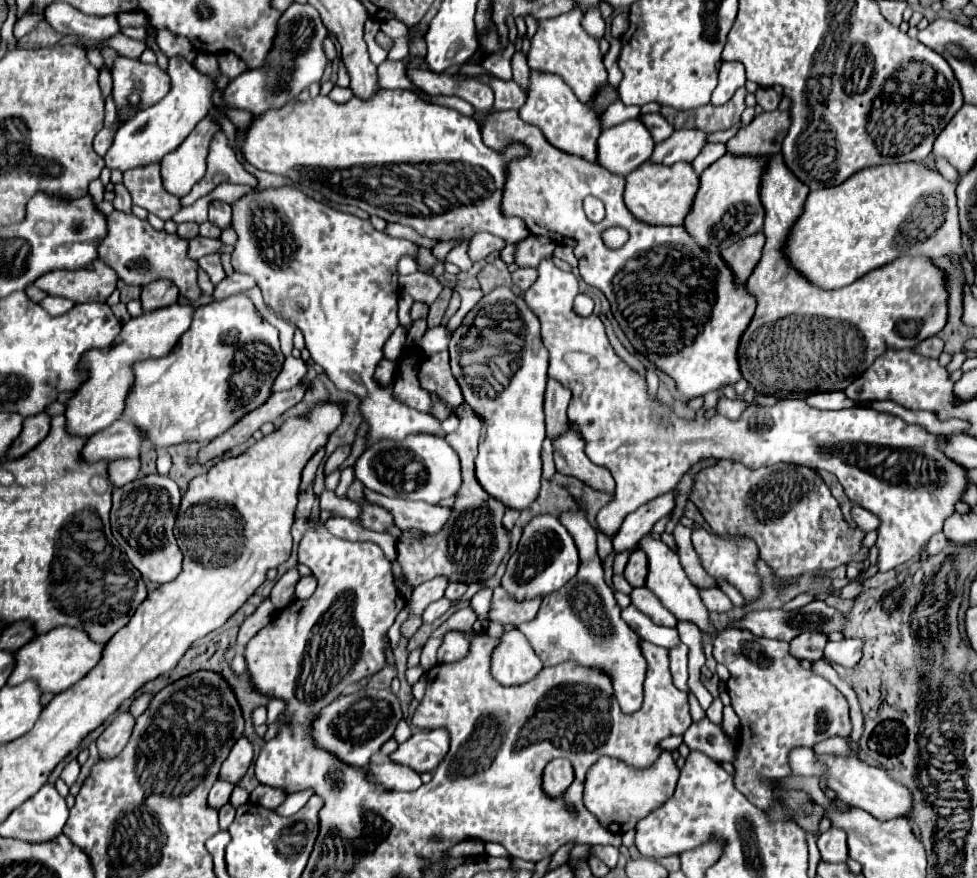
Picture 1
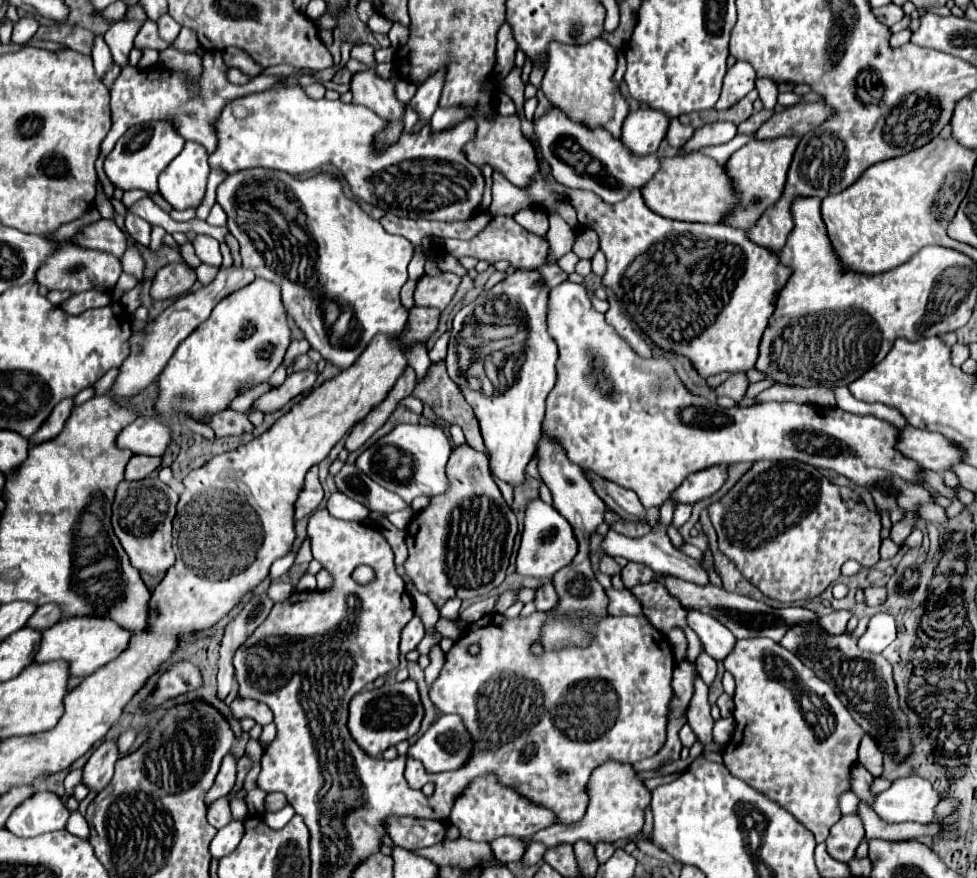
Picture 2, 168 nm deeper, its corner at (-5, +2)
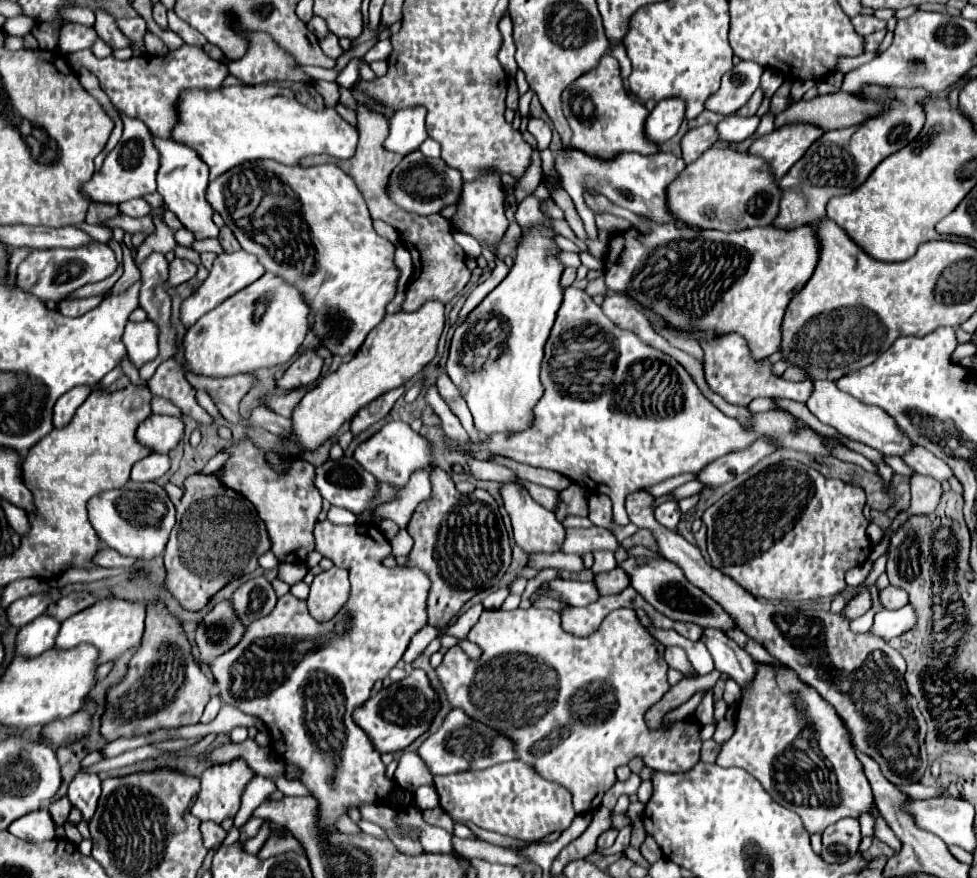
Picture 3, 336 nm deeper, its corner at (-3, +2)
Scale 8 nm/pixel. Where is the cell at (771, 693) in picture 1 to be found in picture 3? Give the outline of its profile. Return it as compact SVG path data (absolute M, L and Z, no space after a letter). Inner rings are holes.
M756 662L754 678L748 682L748 686L742 688L736 732L726 744L722 744L716 764L724 768L738 766L750 772L778 804L794 810L802 818L808 834L822 834L824 828L846 816L858 818L862 812L868 812L874 802L868 778L864 776L862 764L856 758L852 736L842 718L810 684L802 682L800 676L788 666Z

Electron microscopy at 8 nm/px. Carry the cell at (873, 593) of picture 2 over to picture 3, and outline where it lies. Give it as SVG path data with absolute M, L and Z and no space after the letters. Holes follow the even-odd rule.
M886 586L884 590L880 590L878 598L880 598L882 606L888 610L898 610L908 604L908 594L900 588L894 588L894 586Z

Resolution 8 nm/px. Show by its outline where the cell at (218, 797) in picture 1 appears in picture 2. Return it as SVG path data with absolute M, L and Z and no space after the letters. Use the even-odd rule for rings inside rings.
M220 798L220 800L216 800L216 802L210 804L208 822L216 830L220 830L220 828L224 828L226 824L232 822L232 812L230 812L230 806L228 806L228 800L226 798Z

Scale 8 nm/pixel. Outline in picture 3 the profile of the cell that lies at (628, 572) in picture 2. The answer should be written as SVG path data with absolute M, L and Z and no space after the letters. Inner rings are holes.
M614 568L612 572L598 574L598 576L594 576L594 580L596 580L596 586L600 586L600 594L602 596L616 594L616 592L620 592L620 590L630 586L630 578L622 568Z

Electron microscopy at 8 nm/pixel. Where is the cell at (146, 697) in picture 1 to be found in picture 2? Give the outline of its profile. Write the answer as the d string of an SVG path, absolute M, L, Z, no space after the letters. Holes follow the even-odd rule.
M134 730L124 732L124 734L122 734L122 736L116 740L116 748L118 748L120 758L126 756L126 754L132 750L134 742L136 742L136 732L134 732Z

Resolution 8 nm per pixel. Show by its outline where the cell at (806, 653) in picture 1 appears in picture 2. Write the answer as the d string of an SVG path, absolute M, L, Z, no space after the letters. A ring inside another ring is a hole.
M836 610L836 612L820 618L820 626L822 626L828 634L838 636L838 634L842 634L842 630L846 630L846 624L848 624L850 618L852 618L852 614L850 614L848 610Z

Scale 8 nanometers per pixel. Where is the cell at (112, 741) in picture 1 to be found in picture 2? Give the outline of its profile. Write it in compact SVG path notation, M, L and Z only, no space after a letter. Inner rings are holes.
M114 740L102 742L92 752L88 762L82 766L82 784L92 792L104 790L108 786L108 782L112 780L116 760L118 760L116 742Z

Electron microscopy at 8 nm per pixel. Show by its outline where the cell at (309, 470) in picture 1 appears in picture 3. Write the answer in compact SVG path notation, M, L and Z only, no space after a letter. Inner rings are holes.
M250 440L238 442L230 446L226 452L230 452L230 460L216 472L218 478L224 482L224 486L244 494L250 502L254 502L260 518L266 522L268 534L272 538L272 552L280 562L294 562L304 564L306 554L314 550L314 538L312 528L318 520L318 514L322 510L322 496L314 486L316 468L306 460L296 460L288 474L276 476L276 472L266 466L264 452L254 448ZM298 490L304 490L306 496L298 496Z

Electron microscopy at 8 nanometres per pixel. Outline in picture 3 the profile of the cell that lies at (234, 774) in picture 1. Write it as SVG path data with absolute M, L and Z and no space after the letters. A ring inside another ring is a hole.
M232 760L208 768L202 776L202 790L190 808L200 820L222 822L226 816L234 816L240 808L240 794L246 782L254 776L244 760Z

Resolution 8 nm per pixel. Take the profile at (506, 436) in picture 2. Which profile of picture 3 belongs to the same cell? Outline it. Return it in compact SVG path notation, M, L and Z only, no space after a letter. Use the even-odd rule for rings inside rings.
M534 224L524 230L522 242L518 246L514 266L510 268L508 276L488 294L476 310L468 316L462 324L464 332L472 330L472 324L478 320L500 318L508 324L506 334L506 348L504 356L498 356L492 366L482 366L478 370L468 370L462 360L460 352L464 350L464 336L456 334L450 344L450 356L446 362L446 372L452 382L458 386L462 398L466 400L476 428L484 436L494 434L518 434L532 426L532 408L542 398L544 386L540 382L540 366L544 362L544 346L550 336L550 330L556 320L556 312L562 302L562 288L560 288L560 274L564 266L556 262L554 254L558 246L552 242L554 232L544 228L542 224Z

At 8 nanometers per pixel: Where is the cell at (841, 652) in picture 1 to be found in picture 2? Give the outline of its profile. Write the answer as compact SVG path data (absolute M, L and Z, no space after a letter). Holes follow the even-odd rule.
M880 612L880 614L874 614L870 618L866 634L858 638L858 646L860 646L860 650L878 654L888 644L892 644L894 638L896 638L896 620L894 620L894 616L890 616L886 612Z

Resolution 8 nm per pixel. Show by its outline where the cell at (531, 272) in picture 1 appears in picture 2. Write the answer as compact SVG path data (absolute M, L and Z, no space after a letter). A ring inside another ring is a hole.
M546 264L546 266L542 266L542 268L538 268L538 272L542 274L542 278L544 278L544 284L548 286L548 288L554 288L554 286L558 286L558 284L562 284L566 278L568 278L568 274L558 266L558 264Z

